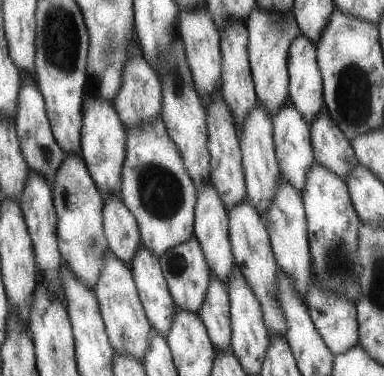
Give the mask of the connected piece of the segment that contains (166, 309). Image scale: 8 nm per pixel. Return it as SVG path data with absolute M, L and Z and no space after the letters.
M140 243L130 259L129 271L148 322L166 337L174 303L162 276L159 259Z

